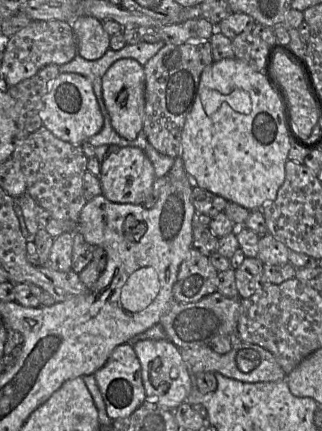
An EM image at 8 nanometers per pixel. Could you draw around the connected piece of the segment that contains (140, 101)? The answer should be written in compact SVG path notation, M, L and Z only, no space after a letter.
M134 59L114 62L102 78L102 95L113 129L123 138L134 140L143 129L145 115L144 67Z

